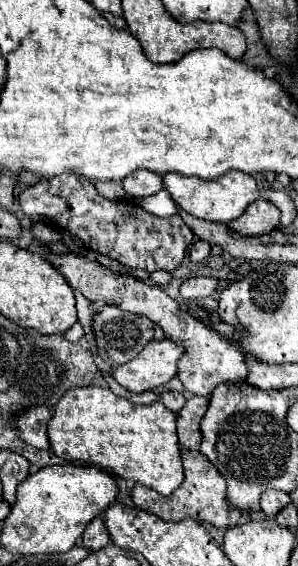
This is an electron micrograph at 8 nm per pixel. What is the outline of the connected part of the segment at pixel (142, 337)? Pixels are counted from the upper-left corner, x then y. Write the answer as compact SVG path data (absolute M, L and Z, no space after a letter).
M103 306L93 316L93 336L97 350L121 366L153 340L153 322L117 306Z

